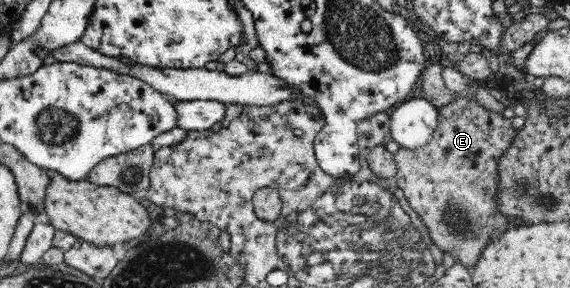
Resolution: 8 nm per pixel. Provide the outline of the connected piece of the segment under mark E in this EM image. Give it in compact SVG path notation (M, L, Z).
M460 97L439 110L435 134L425 145L414 150L400 147L395 153L397 173L394 179L402 189L408 204L424 221L431 240L438 248L443 252L450 252L456 261L467 268L476 265L482 250L494 236L498 238L500 232L504 232L508 226L520 226L520 220L512 224L510 218L498 213L494 201L494 194L498 188L498 160L502 152L506 152L514 136L516 129L510 125L510 119L485 109L479 101L468 101Z

